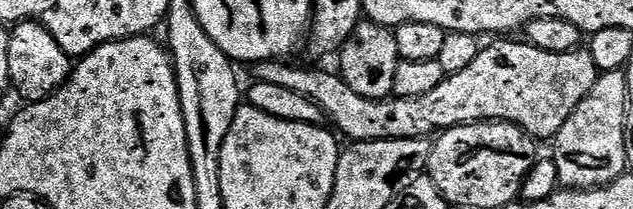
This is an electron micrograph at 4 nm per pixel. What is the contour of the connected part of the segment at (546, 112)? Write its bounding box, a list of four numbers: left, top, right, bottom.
[251,38,597,142]

